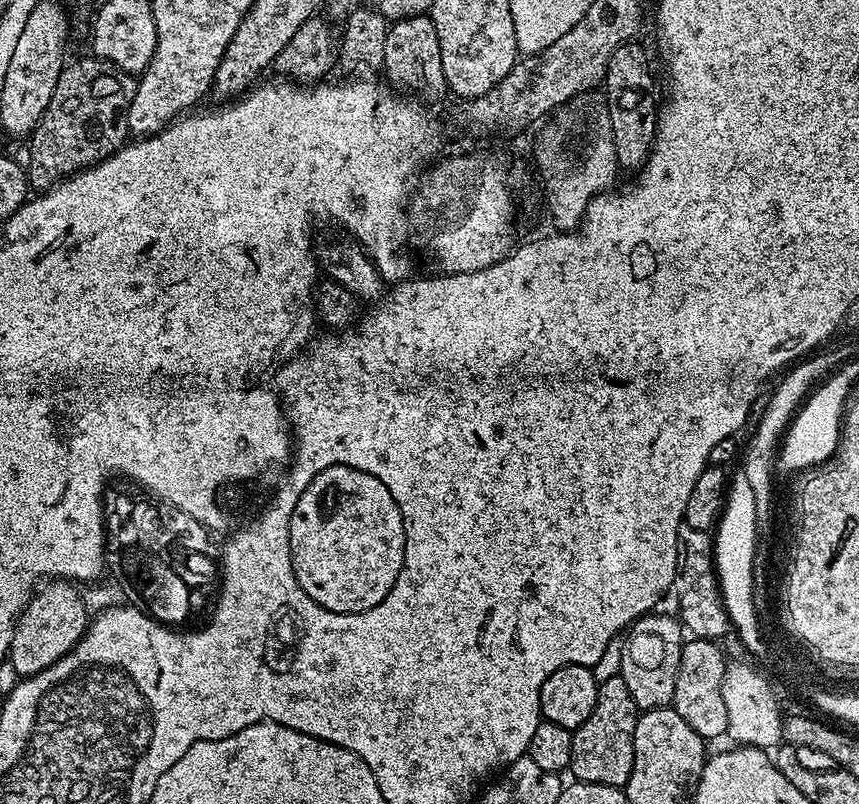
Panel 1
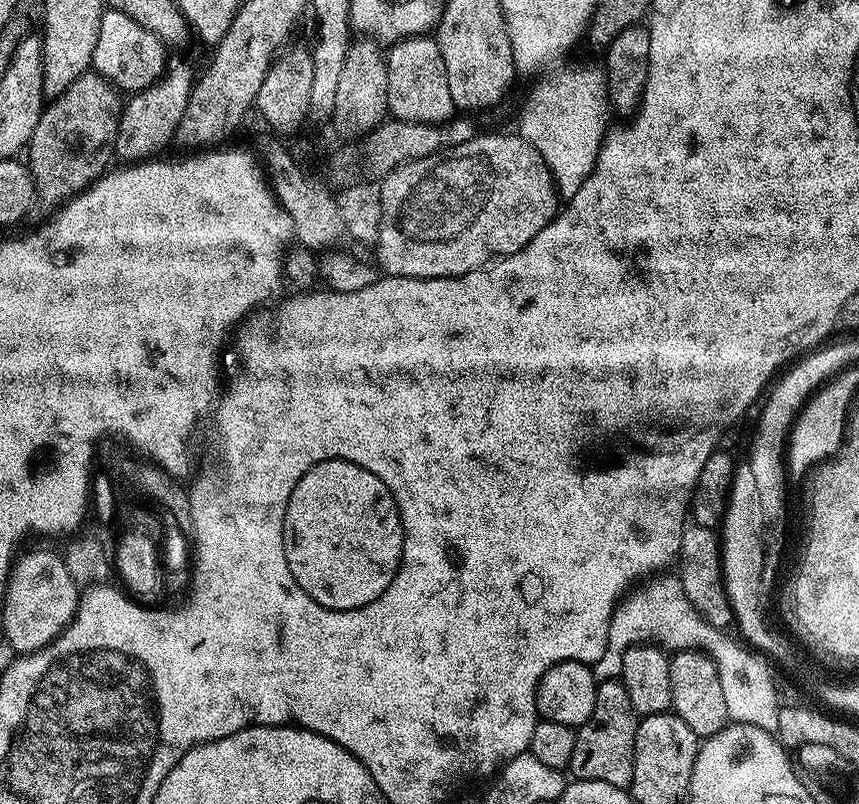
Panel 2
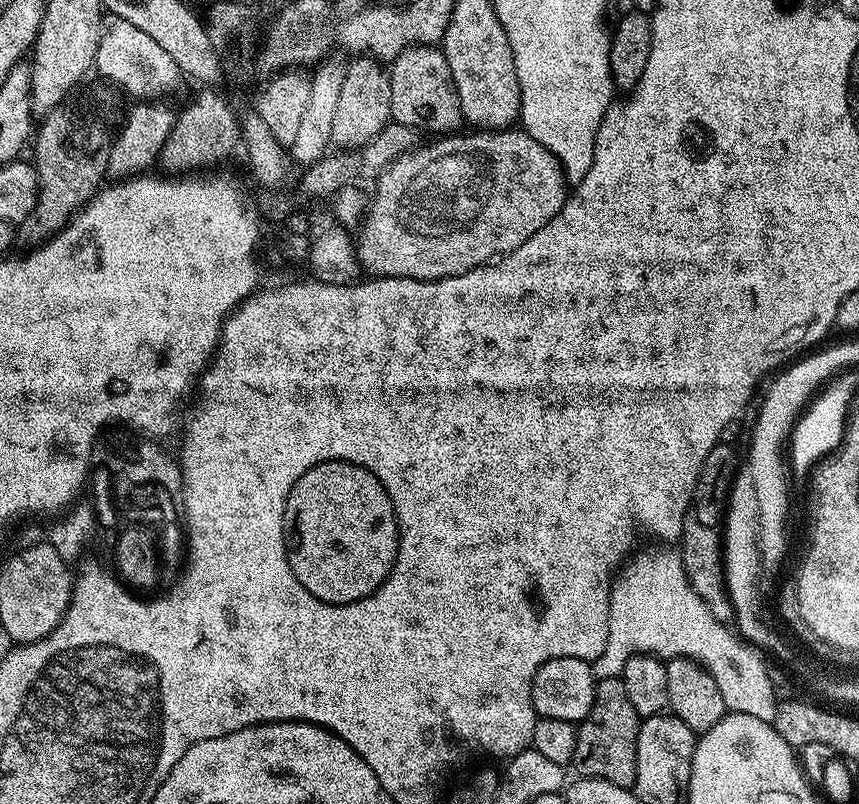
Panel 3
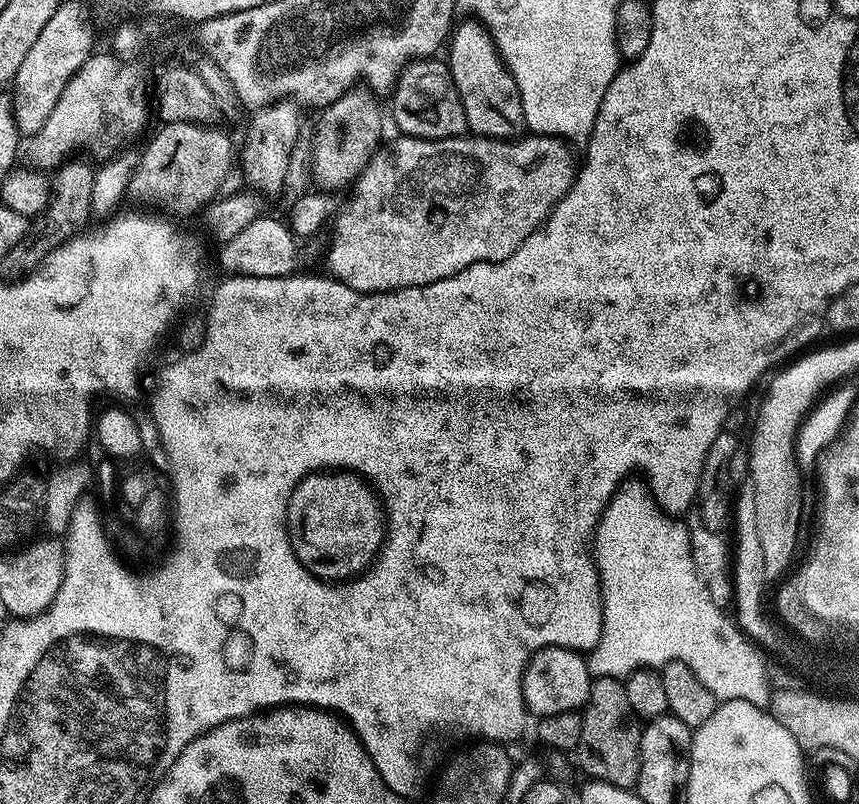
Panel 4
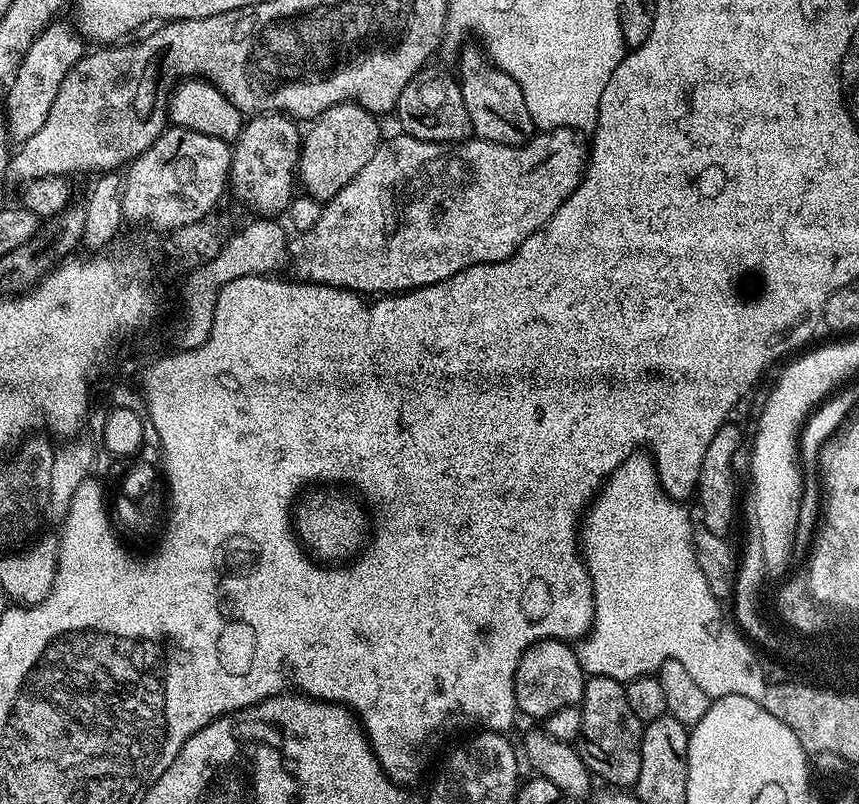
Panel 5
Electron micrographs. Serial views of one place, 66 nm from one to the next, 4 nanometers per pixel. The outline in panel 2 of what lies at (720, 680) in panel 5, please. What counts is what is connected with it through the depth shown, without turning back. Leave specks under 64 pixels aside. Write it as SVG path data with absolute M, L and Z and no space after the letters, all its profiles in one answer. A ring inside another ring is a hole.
M676 578L660 580L632 597L626 604L621 603L617 607L610 622L606 650L602 658L591 665L597 681L617 679L622 670L624 651L633 644L653 640L662 642L663 647L668 650L698 648L707 652L716 661L718 674L722 678L722 695L726 698L729 721L775 733L776 728L772 725L772 696L778 688L764 672L762 656L752 648L731 640L721 629L709 627L690 606L686 594L680 588L680 581Z

